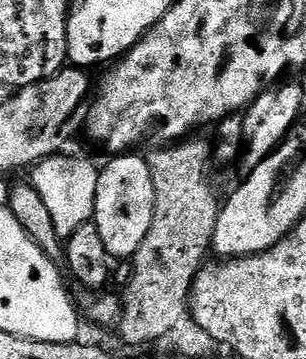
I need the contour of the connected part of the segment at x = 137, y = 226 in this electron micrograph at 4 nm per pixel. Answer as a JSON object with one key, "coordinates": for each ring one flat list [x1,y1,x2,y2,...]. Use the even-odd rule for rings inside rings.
{"coordinates":[[122,153,98,173,96,185,96,205,93,222,100,229,100,241,104,241,104,249,111,260,130,261,140,249,140,241,148,237,148,229,152,229,154,216,154,186,150,164,138,153]]}

